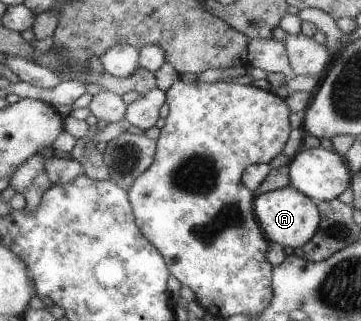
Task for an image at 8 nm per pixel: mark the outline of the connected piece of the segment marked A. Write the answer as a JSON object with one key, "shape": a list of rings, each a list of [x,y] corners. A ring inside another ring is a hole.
{"shape":[[[290,185],[256,193],[254,198],[255,218],[259,219],[260,226],[263,227],[264,234],[268,240],[279,244],[281,247],[289,246],[296,248],[306,244],[314,232],[318,230],[318,210],[314,200],[303,195],[300,191],[290,188]]]}

